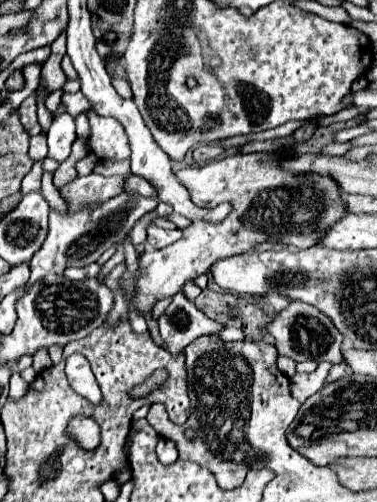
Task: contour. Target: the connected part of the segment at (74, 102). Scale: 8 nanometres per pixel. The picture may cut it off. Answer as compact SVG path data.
M78 91L78 93L66 93L66 95L62 95L60 103L64 105L66 113L68 113L68 115L72 115L74 119L76 119L82 111L86 111L86 109L88 109L88 105L90 105L90 101L88 101L88 99L84 99L84 95L82 95L80 91Z

